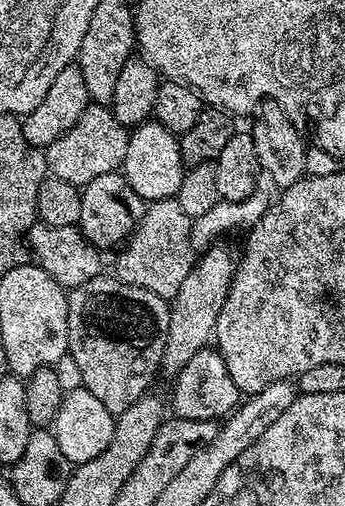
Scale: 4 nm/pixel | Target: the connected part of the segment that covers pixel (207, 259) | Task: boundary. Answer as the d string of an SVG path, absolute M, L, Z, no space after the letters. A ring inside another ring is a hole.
M221 245L210 246L206 251L204 256L202 254L196 260L194 268L185 277L185 282L181 283L179 292L170 304L169 328L160 365L160 374L168 379L177 377L185 363L210 342L235 275L235 259Z

